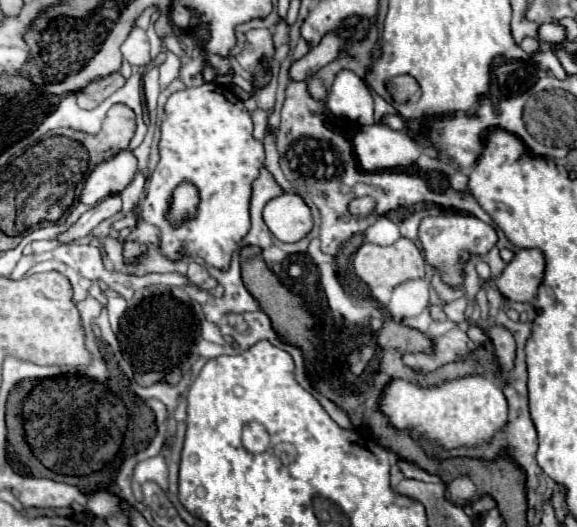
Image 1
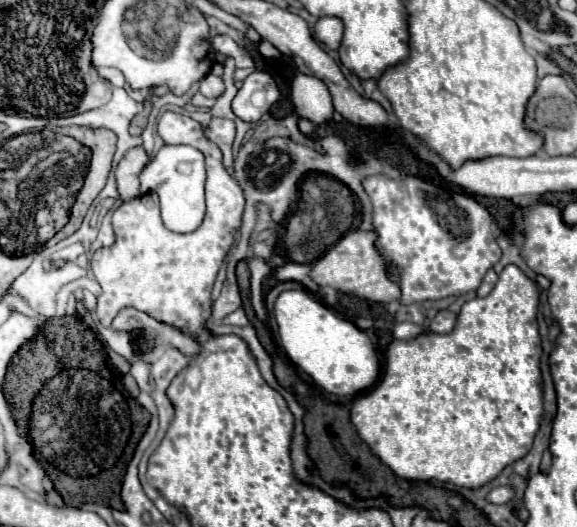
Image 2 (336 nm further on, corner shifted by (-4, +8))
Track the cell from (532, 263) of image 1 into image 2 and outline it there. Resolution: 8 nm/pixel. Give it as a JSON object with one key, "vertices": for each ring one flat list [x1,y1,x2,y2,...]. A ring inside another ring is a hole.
{"vertices":[[506,265,490,295,462,305,452,333,422,333,410,341,394,339,386,351,382,381,352,405,350,419,362,441,402,479,436,479,460,487,482,487,498,477,506,465,530,451,542,419,542,347,536,311,536,283,516,265]]}

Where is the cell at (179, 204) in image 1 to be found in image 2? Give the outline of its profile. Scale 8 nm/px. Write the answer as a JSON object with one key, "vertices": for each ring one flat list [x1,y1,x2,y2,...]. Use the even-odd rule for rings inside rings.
{"vertices":[[164,145,154,159,142,169,140,175,140,193,156,193,162,205,162,217,170,219,166,225,176,233,190,233,200,227,206,213,204,203,204,183,206,183,206,167,204,155,190,145]]}

